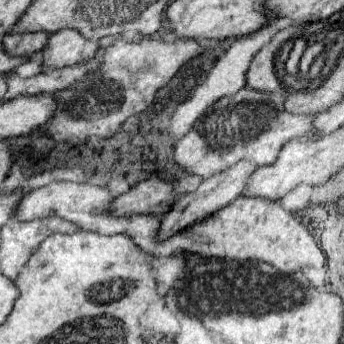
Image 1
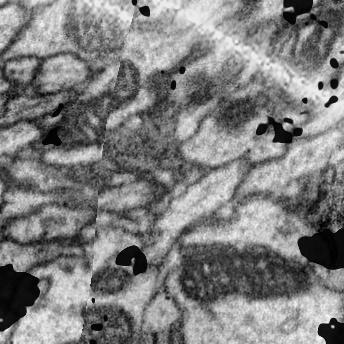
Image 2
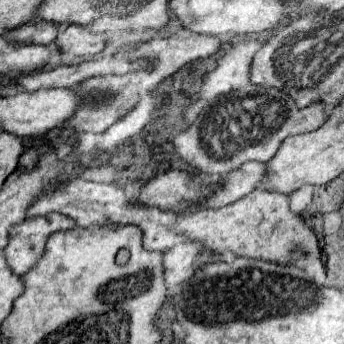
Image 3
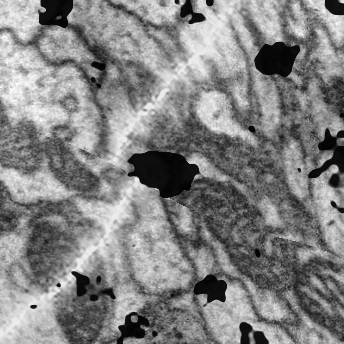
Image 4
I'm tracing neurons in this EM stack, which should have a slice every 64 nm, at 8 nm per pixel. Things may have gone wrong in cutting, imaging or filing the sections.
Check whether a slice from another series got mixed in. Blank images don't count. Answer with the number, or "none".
none

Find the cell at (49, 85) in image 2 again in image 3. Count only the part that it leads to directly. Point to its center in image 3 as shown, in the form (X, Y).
(72, 39)

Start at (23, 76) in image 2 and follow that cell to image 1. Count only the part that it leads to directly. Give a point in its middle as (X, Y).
(28, 43)

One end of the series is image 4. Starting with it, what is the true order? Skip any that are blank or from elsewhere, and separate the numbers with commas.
4, 3, 1, 2

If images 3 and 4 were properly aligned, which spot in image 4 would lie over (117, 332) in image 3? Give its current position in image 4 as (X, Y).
(14, 151)

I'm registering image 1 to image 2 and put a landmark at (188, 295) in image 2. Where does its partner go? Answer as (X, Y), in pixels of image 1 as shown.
(176, 306)

